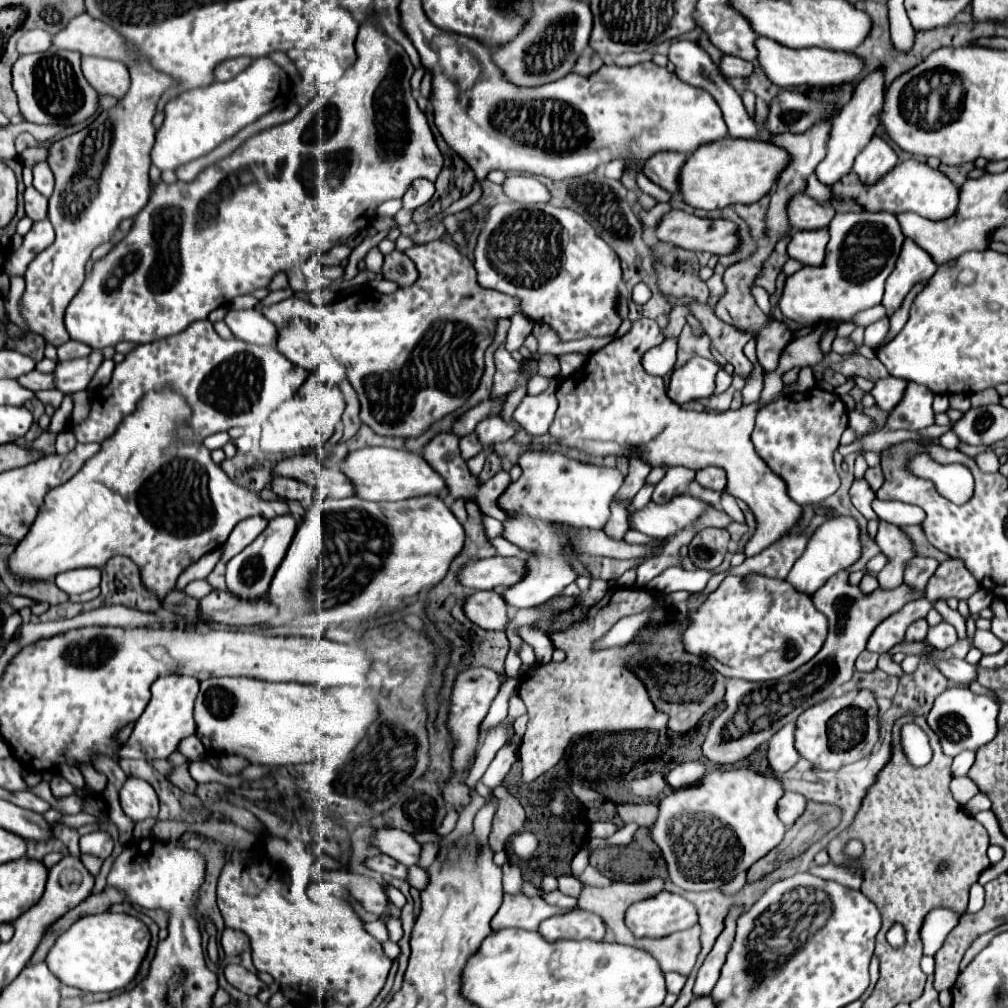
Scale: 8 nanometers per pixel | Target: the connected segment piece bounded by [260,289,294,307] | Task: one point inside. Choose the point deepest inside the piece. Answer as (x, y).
(273, 297)

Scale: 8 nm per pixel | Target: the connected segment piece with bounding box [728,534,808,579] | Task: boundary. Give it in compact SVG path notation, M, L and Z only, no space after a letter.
M805 534L784 535L782 539L766 547L760 555L748 557L742 565L730 569L728 573L748 575L752 571L752 573L762 573L766 577L774 577L774 579L786 579L792 565L806 549L807 543L808 537Z

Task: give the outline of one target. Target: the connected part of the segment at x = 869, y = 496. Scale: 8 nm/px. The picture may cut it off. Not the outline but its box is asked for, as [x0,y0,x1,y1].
[850,479,878,521]

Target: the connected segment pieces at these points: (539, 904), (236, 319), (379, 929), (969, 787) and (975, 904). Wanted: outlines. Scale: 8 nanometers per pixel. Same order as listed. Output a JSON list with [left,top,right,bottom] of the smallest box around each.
[[490,893,564,931],[224,309,278,347],[364,921,390,941],[950,776,979,807],[966,883,984,913]]

